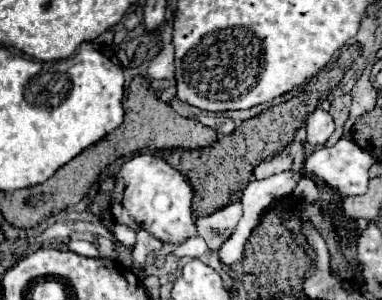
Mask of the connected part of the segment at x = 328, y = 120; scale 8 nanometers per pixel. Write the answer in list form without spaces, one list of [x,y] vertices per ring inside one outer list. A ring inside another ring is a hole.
[[[316,109],[310,117],[310,121],[306,123],[306,143],[308,145],[320,145],[326,143],[326,139],[334,133],[334,119],[328,111],[324,109]]]

